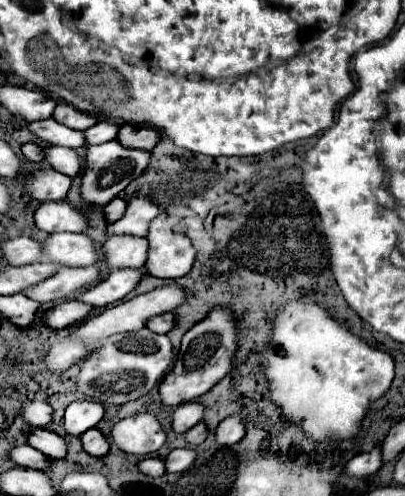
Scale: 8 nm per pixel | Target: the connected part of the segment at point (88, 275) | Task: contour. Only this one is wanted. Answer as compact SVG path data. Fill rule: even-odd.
M97 266L87 268L59 268L53 276L41 280L39 284L33 284L31 288L25 288L23 294L29 296L35 302L57 302L65 298L73 298L73 292L83 290L87 284L95 282L99 278Z

